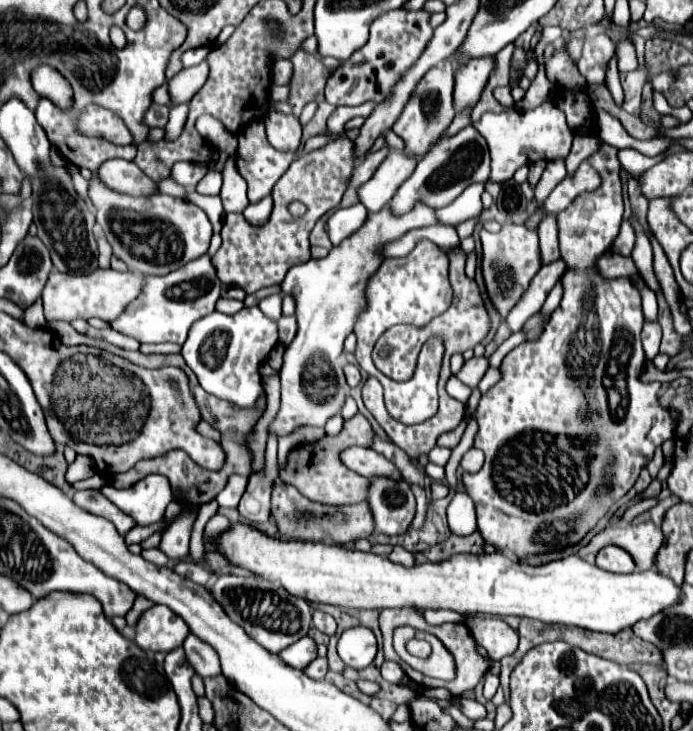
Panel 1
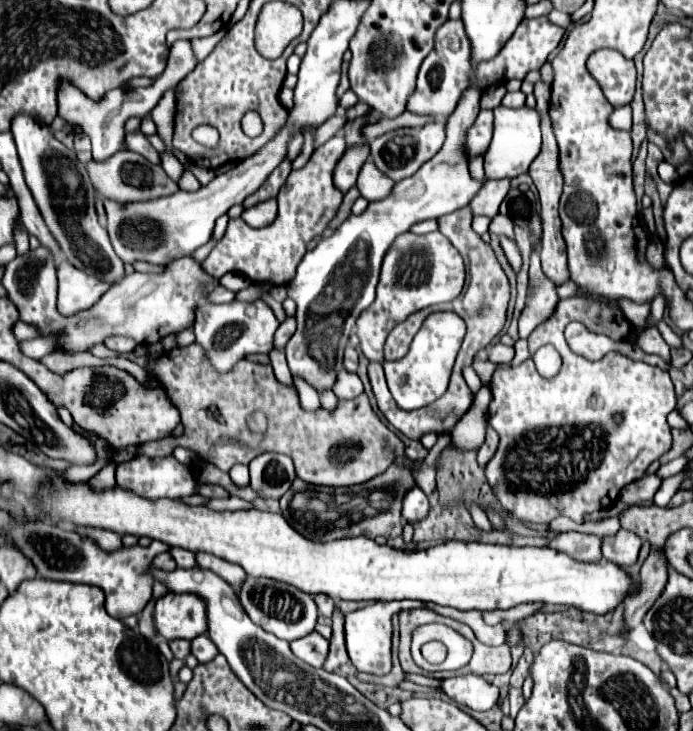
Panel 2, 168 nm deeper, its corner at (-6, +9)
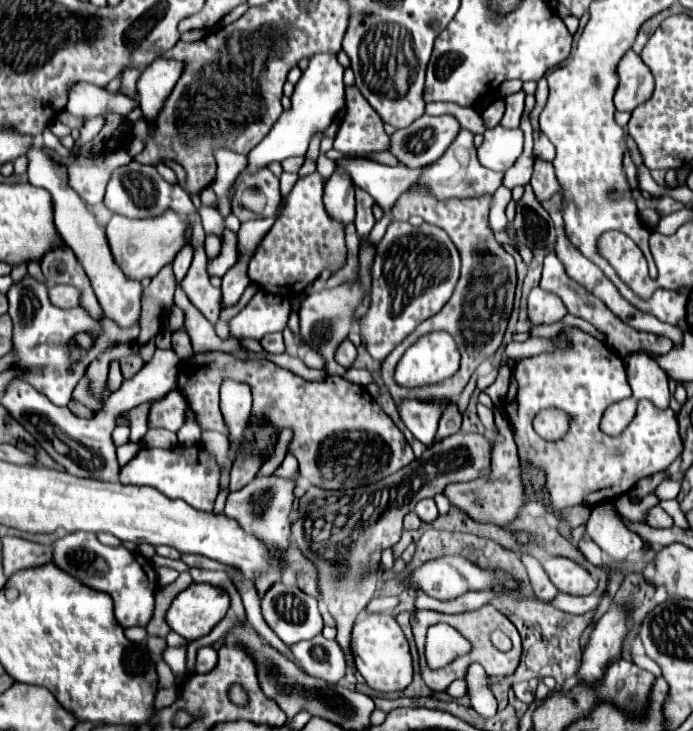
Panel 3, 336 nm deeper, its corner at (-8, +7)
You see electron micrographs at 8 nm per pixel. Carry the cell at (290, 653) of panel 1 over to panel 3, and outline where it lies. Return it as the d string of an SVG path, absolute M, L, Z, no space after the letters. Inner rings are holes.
M315 636L313 640L291 646L291 652L293 652L297 664L307 674L311 674L313 678L319 678L331 686L337 684L347 672L345 654L335 640Z

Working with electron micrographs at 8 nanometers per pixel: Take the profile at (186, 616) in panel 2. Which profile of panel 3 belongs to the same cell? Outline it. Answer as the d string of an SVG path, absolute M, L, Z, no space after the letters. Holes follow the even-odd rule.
M191 584L167 610L167 624L185 640L207 636L225 618L231 598L229 592L213 584Z

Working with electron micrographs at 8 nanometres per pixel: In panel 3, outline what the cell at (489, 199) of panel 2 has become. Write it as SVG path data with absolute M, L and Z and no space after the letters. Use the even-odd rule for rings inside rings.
M525 116L521 120L521 130L524 132L524 150L521 156L519 156L517 164L511 166L511 170L505 172L503 184L507 188L515 188L515 186L529 184L531 174L533 174L533 127L529 124L529 118L525 118Z

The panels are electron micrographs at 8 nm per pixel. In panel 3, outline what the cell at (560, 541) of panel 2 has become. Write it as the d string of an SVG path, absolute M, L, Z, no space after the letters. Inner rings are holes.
M549 558L543 562L543 570L563 594L587 596L597 588L597 580L569 558Z

